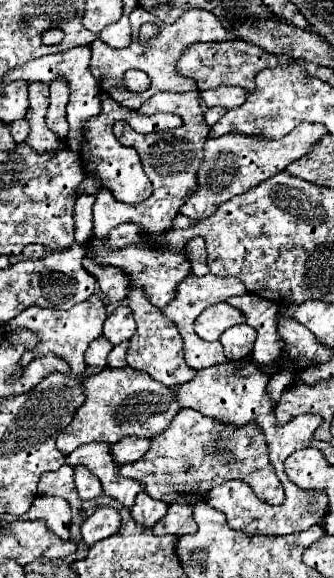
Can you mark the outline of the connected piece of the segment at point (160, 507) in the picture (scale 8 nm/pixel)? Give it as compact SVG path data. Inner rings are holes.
M145 491L137 493L135 505L131 507L133 519L137 519L145 527L153 527L161 517L165 517L165 513L167 513L167 503L151 499Z

